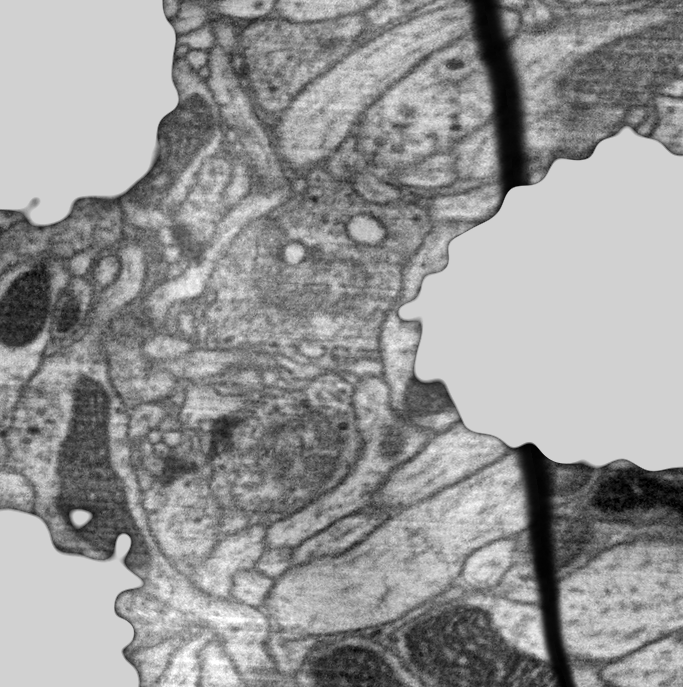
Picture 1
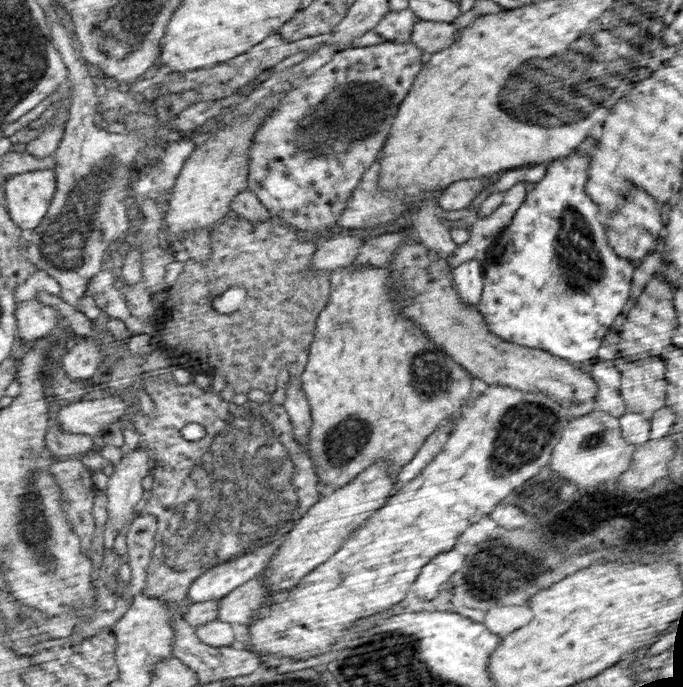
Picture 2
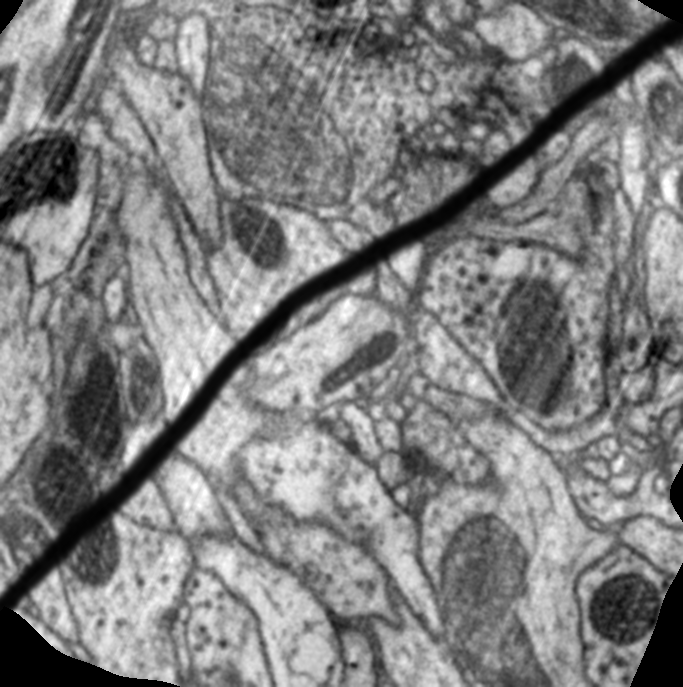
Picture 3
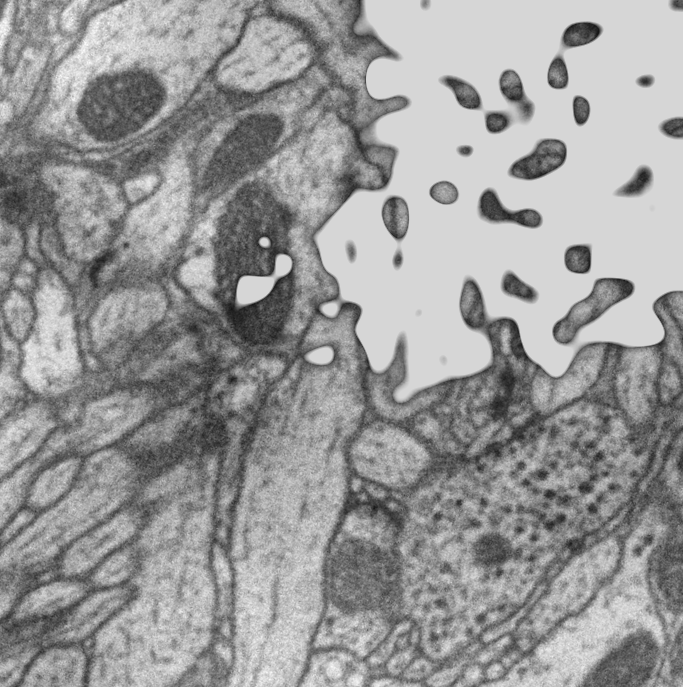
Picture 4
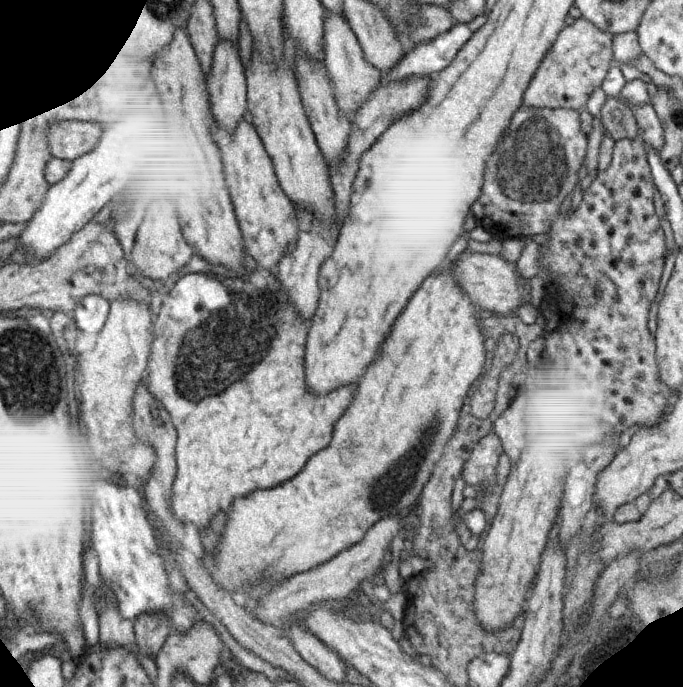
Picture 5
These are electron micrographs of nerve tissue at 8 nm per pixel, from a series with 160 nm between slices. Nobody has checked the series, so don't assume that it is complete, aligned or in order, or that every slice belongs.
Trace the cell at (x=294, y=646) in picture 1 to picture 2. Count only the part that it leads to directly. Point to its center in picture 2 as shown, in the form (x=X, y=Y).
(x=213, y=664)

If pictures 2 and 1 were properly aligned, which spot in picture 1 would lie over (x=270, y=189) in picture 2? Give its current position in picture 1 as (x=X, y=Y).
(x=363, y=153)

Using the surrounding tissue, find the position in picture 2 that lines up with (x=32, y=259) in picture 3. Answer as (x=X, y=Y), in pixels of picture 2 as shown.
(x=459, y=645)

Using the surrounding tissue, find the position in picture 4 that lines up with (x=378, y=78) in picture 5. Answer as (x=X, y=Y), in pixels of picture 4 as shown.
(x=192, y=551)

